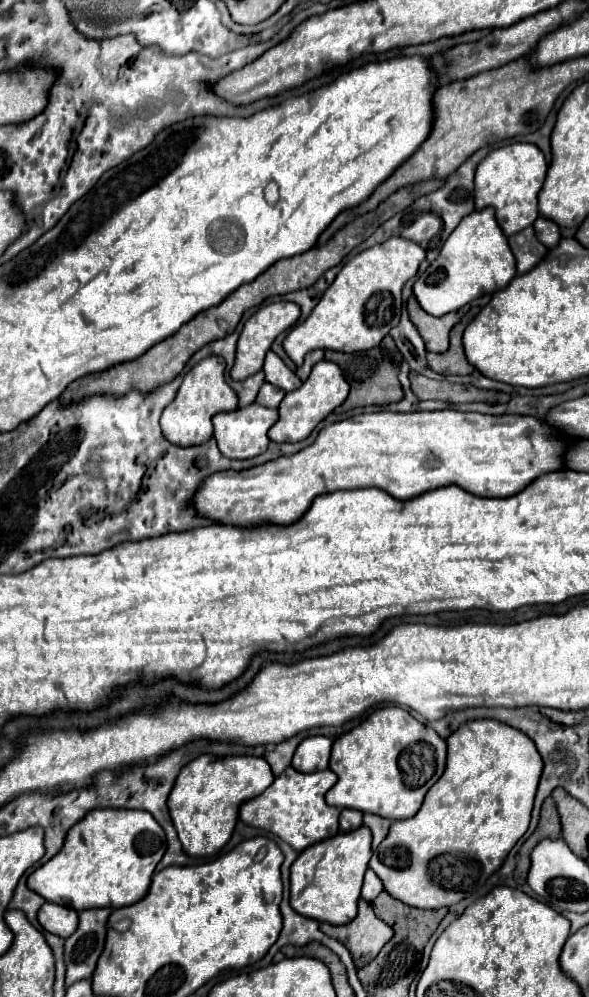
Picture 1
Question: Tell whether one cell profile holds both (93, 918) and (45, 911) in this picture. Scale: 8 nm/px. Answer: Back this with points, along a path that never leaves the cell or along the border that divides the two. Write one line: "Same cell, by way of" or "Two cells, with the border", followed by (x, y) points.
Two cells, with the border (65, 940), (68, 937), (70, 937), (70, 935), (74, 933), (74, 931), (77, 929), (78, 912)

